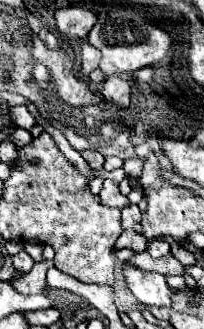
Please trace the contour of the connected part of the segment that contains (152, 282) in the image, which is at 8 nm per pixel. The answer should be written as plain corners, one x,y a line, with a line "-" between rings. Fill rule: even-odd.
124,264
124,278
130,292
138,298
138,302
146,306
170,306
172,290
166,284
166,278
160,274
142,272
140,268

